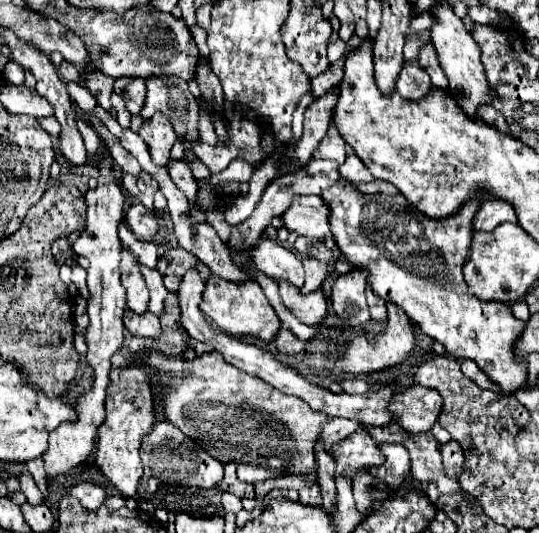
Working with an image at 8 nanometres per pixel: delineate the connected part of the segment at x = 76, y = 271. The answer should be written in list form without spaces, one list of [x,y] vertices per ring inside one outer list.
[[[75,252],[66,261],[70,260],[76,261],[76,263],[71,267],[72,269],[71,282],[74,285],[76,285],[76,287],[79,289],[79,294],[87,302],[89,299],[89,291],[87,288],[87,271],[78,265],[77,263],[78,255]]]

